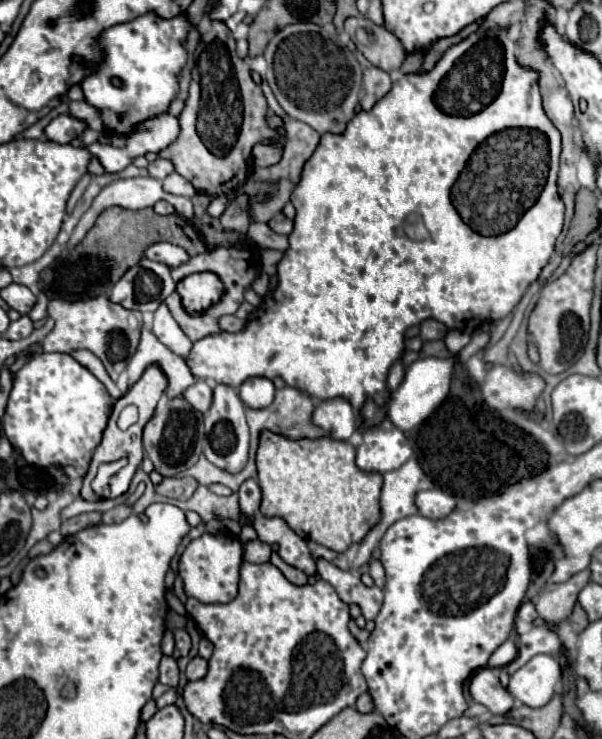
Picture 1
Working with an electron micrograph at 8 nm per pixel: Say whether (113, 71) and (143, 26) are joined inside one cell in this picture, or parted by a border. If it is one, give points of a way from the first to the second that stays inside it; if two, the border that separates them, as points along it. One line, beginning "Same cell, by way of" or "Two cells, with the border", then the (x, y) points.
Same cell, by way of (144, 77), (156, 53)

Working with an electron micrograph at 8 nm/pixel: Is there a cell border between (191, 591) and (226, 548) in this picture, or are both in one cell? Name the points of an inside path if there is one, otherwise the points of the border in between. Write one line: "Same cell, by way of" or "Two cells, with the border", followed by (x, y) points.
Same cell, by way of (212, 580)

